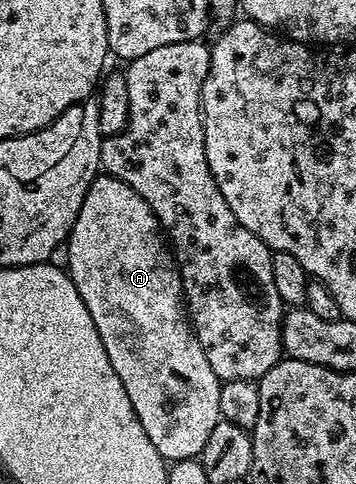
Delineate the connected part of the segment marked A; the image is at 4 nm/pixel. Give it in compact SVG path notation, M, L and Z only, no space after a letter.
M96 175L82 199L82 211L78 211L78 219L66 244L70 251L66 272L74 287L78 287L78 295L82 295L82 303L86 303L90 319L94 319L94 327L98 327L102 347L106 347L106 363L110 363L118 383L122 383L138 415L138 423L142 423L142 431L146 431L146 439L154 443L165 462L191 462L198 447L202 447L202 439L214 429L214 390L200 362L202 343L198 343L192 332L180 270L160 222L138 191L117 177Z

